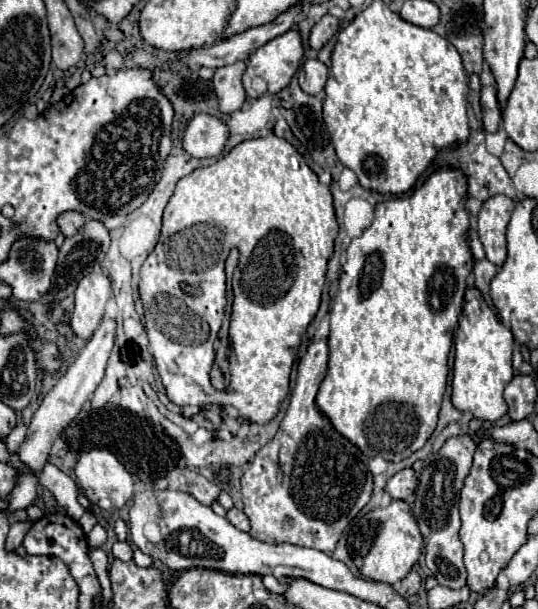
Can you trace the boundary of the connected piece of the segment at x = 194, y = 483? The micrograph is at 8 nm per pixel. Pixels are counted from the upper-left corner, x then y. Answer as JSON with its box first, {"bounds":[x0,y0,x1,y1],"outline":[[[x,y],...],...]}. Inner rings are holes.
{"bounds":[165,467,221,505],"outline":[[[187,467],[167,469],[165,477],[167,477],[167,489],[187,493],[203,505],[211,505],[217,499],[219,491],[221,491],[215,483],[207,481],[203,475],[191,471]]]}

